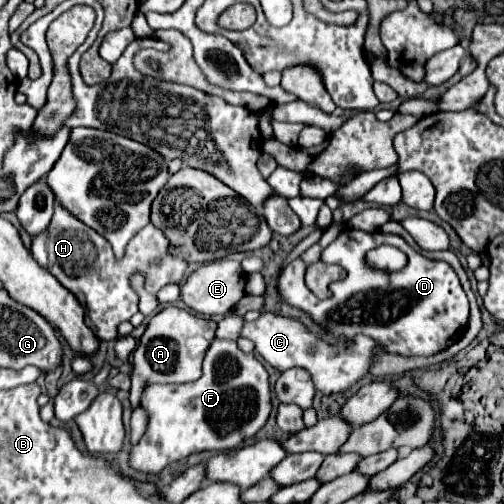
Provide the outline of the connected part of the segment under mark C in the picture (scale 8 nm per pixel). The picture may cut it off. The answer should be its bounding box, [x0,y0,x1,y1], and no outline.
[240,313,380,395]

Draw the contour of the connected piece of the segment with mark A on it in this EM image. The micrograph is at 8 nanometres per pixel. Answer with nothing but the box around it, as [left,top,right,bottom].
[130,307,216,409]

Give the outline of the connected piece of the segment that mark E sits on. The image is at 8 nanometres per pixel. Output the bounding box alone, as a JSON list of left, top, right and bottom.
[180,259,246,317]

